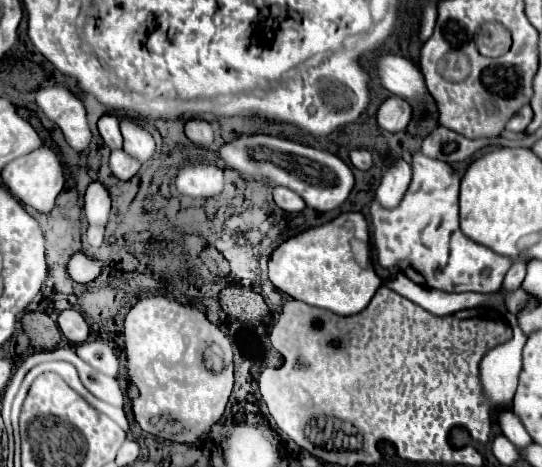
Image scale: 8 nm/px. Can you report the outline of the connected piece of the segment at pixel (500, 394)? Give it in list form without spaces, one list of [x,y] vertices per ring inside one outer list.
[[[509,314],[509,324],[513,328],[513,338],[503,346],[491,348],[483,356],[481,364],[481,384],[487,398],[491,400],[491,412],[501,412],[517,390],[517,378],[521,372],[521,350],[525,346],[525,336],[517,324],[517,318]]]

